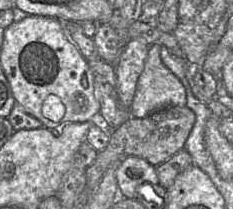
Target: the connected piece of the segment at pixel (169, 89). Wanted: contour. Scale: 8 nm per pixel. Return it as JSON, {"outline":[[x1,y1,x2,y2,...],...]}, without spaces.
{"outline":[[161,45,149,46,130,106,132,117,144,118,153,112,186,105,186,93,181,81,163,64]]}

